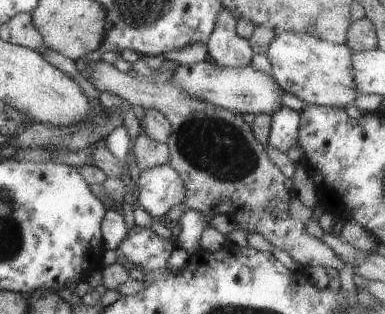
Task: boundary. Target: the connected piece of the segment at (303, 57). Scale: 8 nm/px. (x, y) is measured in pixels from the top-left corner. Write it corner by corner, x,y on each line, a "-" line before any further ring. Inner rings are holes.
284,32
278,34
268,46
267,57
272,65
272,77
276,83
292,96
308,105
348,108
357,98
352,77
352,51
347,45
338,45
320,40
309,34

